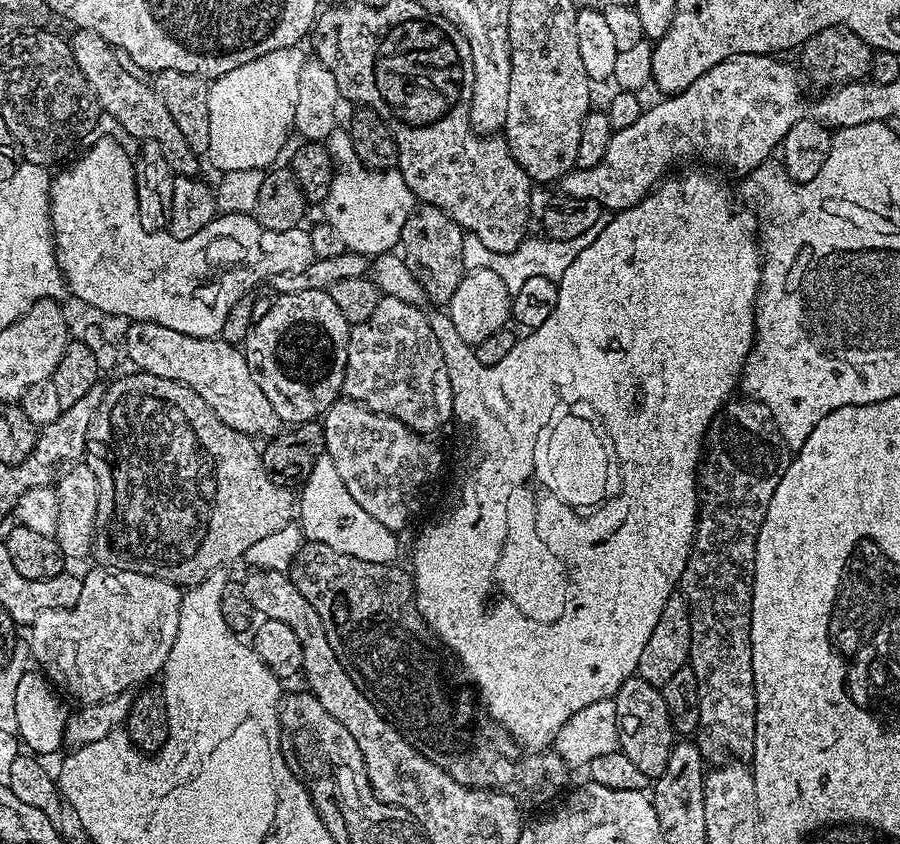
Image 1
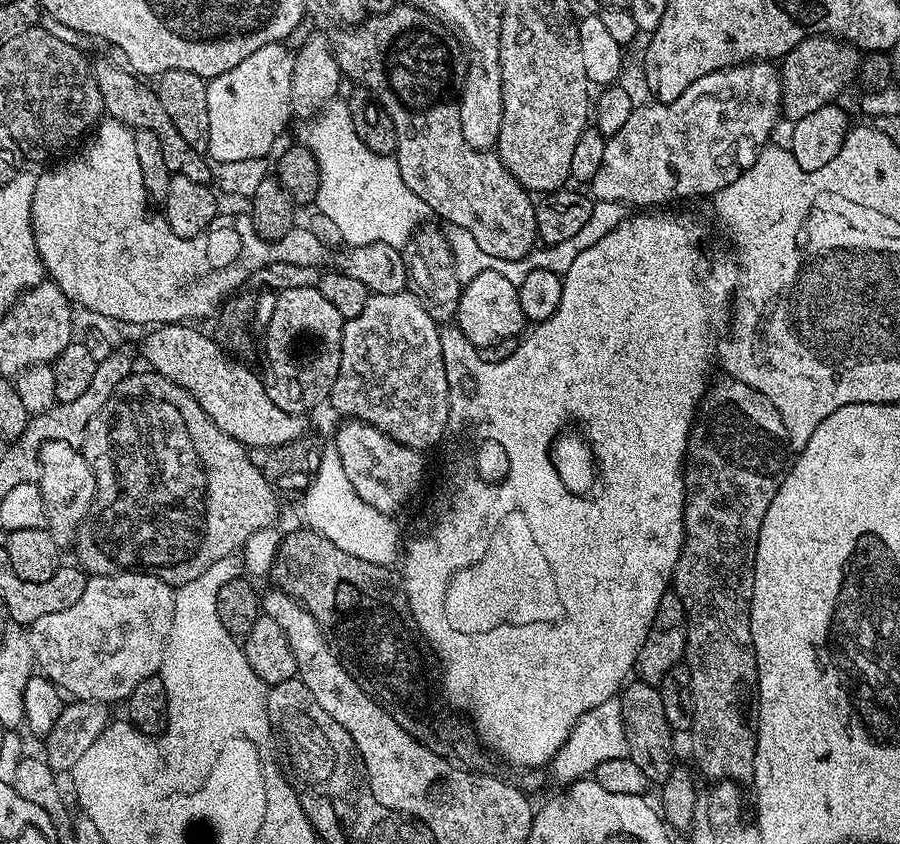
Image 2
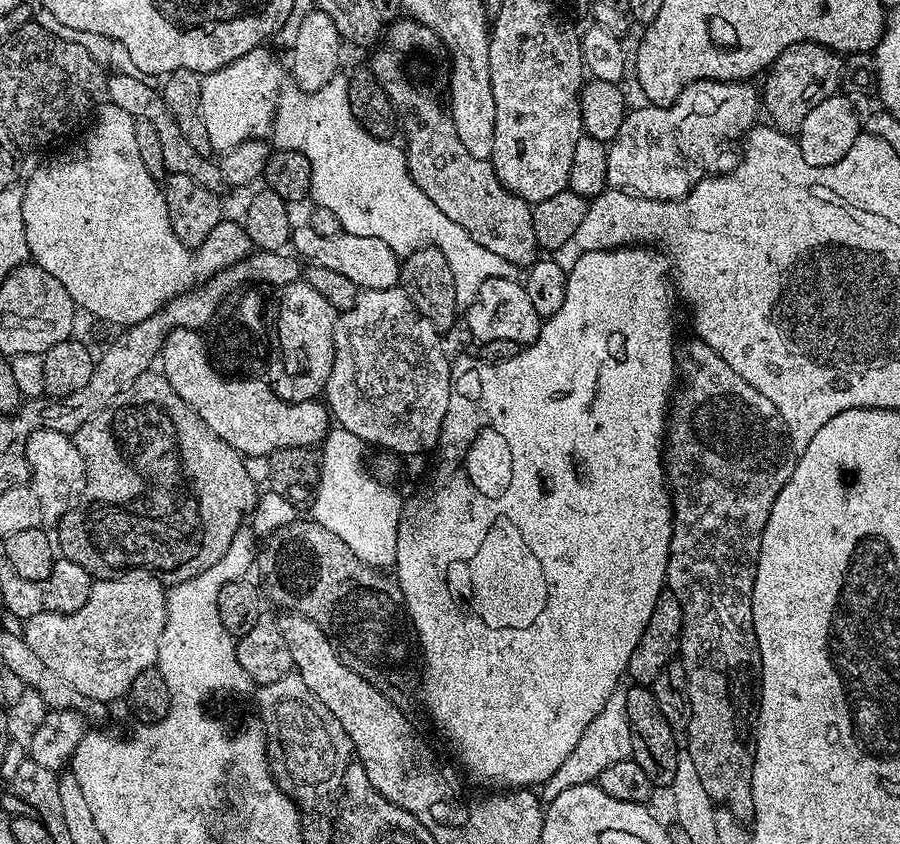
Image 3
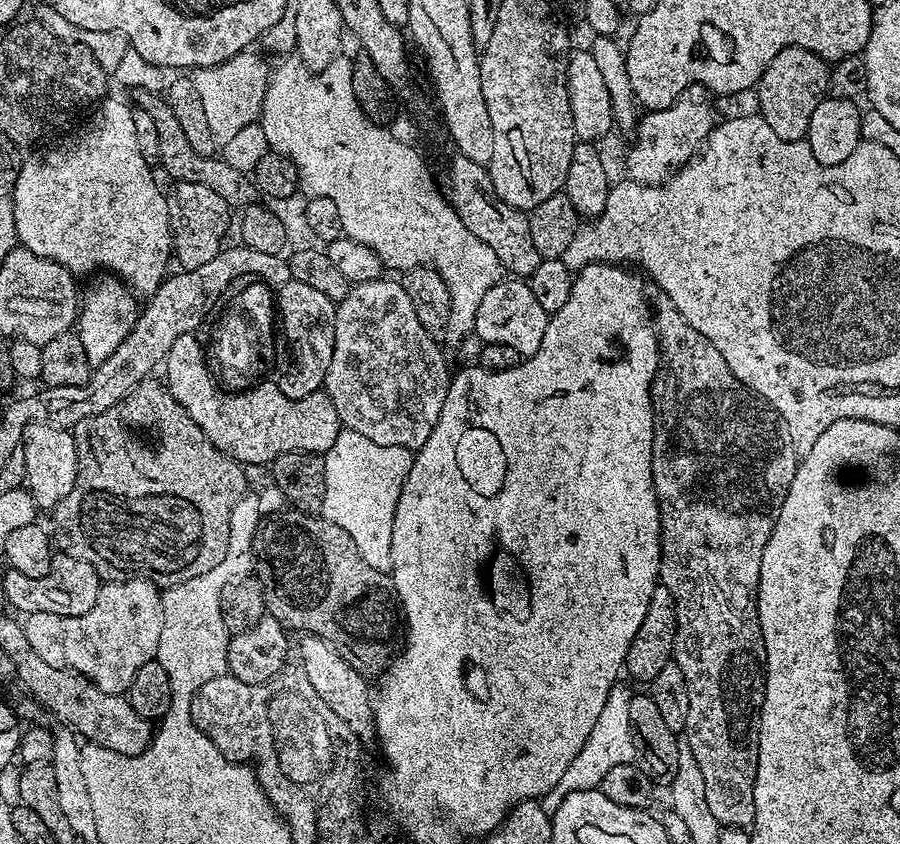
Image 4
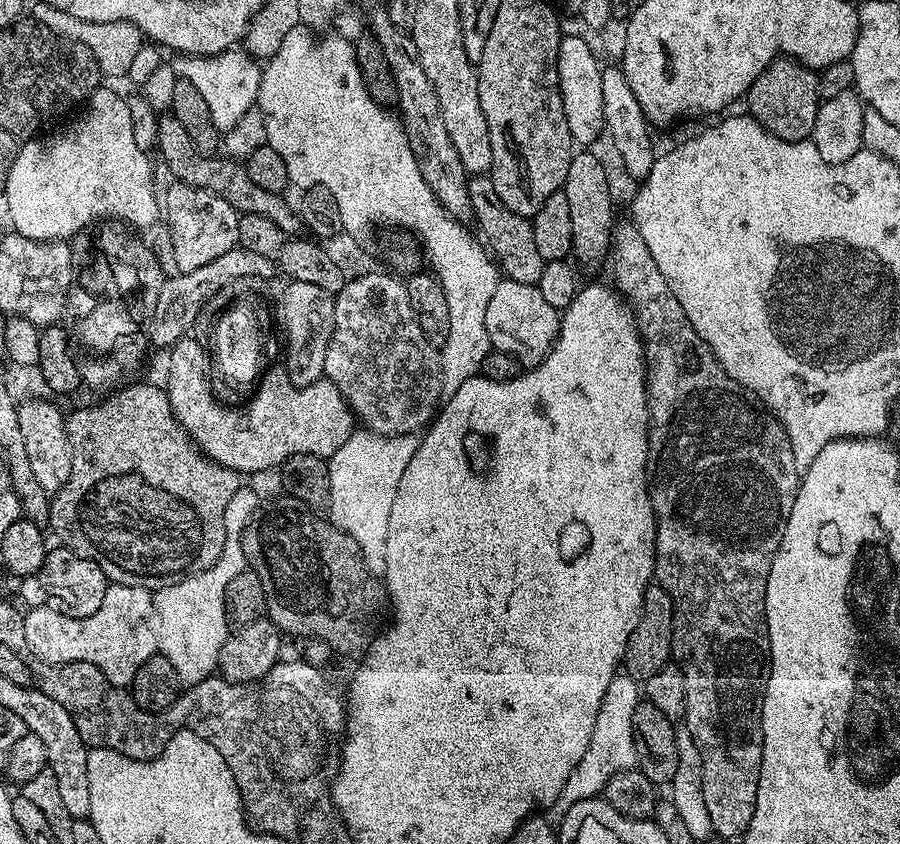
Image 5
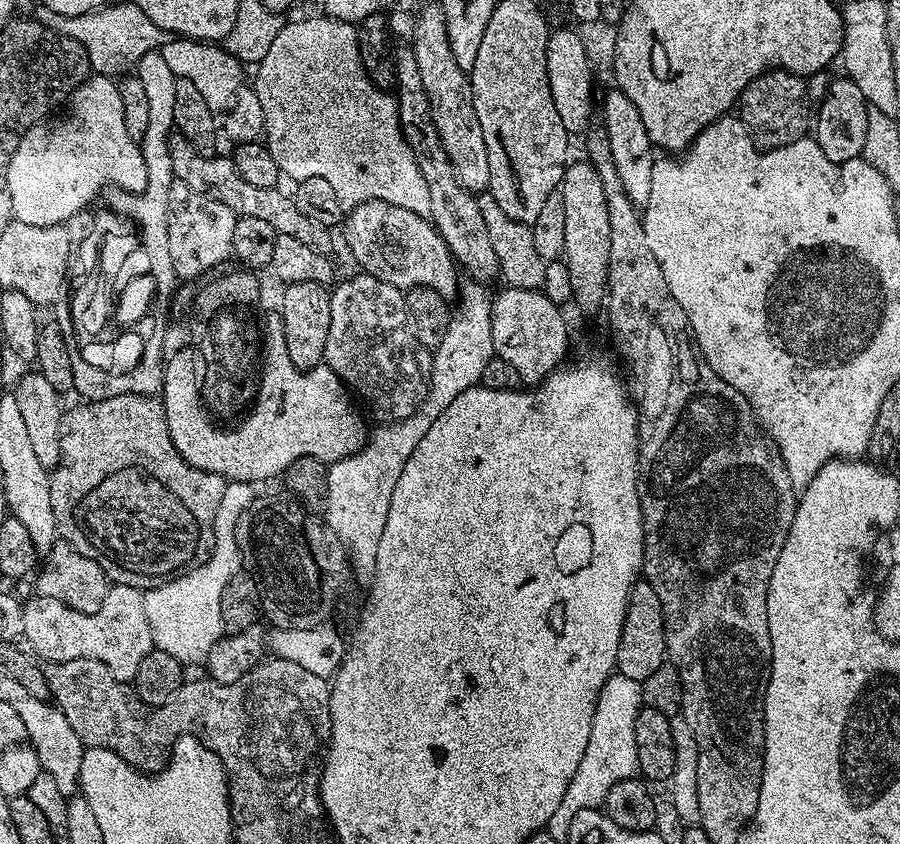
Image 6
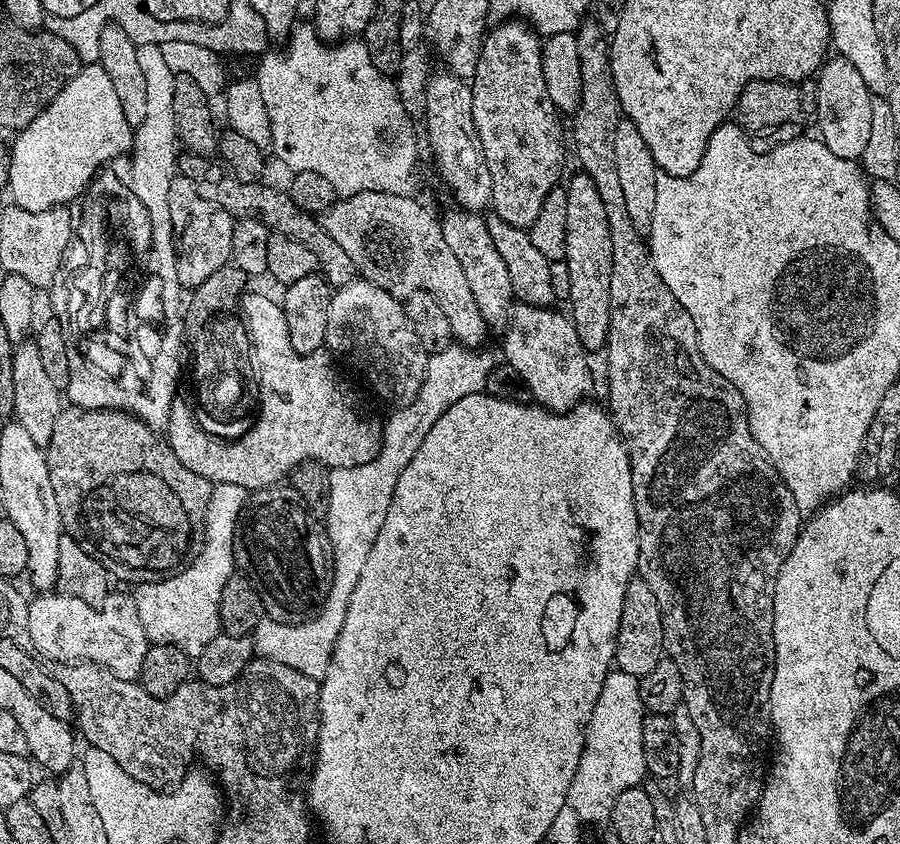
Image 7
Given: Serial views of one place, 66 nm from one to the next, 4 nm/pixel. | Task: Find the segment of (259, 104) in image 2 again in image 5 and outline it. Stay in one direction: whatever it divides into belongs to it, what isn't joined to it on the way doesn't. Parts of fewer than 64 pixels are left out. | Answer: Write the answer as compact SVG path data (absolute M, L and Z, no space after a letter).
M229 50L213 56L181 56L170 64L177 77L191 82L202 94L206 106L210 109L210 118L214 118L214 126L227 130L242 118L256 104L256 95L260 89L261 65L244 50Z

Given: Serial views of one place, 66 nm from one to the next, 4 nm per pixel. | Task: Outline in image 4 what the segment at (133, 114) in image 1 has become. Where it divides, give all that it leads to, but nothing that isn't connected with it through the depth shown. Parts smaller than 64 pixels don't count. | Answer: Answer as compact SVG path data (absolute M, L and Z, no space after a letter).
M135 89L131 95L133 95L130 96L131 103L137 108L146 110L146 114L154 118L154 126L158 129L158 150L160 151L158 164L172 175L173 181L198 182L198 186L206 186L214 190L214 194L218 194L218 198L225 200L232 210L243 210L248 205L257 203L258 193L255 183L245 173L234 170L234 166L230 166L222 158L203 156L194 151L186 134L182 134L178 126L178 118L174 118L174 110L170 110L168 101L163 95L147 92L146 89Z

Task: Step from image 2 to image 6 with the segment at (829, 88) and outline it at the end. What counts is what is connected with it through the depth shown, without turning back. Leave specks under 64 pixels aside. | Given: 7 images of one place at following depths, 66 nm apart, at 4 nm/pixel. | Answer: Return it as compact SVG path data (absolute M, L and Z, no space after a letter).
M773 70L764 72L758 78L754 78L746 86L746 90L742 90L738 101L738 115L740 121L748 127L752 139L756 141L761 149L767 150L793 144L809 135L810 112L808 116L808 107L810 107L810 101L808 99L808 86L805 77L796 76L793 72Z

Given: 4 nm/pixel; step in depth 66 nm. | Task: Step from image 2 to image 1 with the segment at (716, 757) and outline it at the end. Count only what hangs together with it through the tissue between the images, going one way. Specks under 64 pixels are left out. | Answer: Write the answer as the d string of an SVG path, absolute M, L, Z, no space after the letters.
M733 398L720 409L708 428L704 455L698 473L700 513L696 516L696 537L686 570L680 575L679 591L688 602L690 614L690 654L688 664L698 682L698 718L700 726L694 742L708 762L731 758L736 762L751 761L756 737L756 691L752 665L752 587L758 530L770 510L770 498L782 482L793 453L776 429L774 418L764 404L751 398Z

